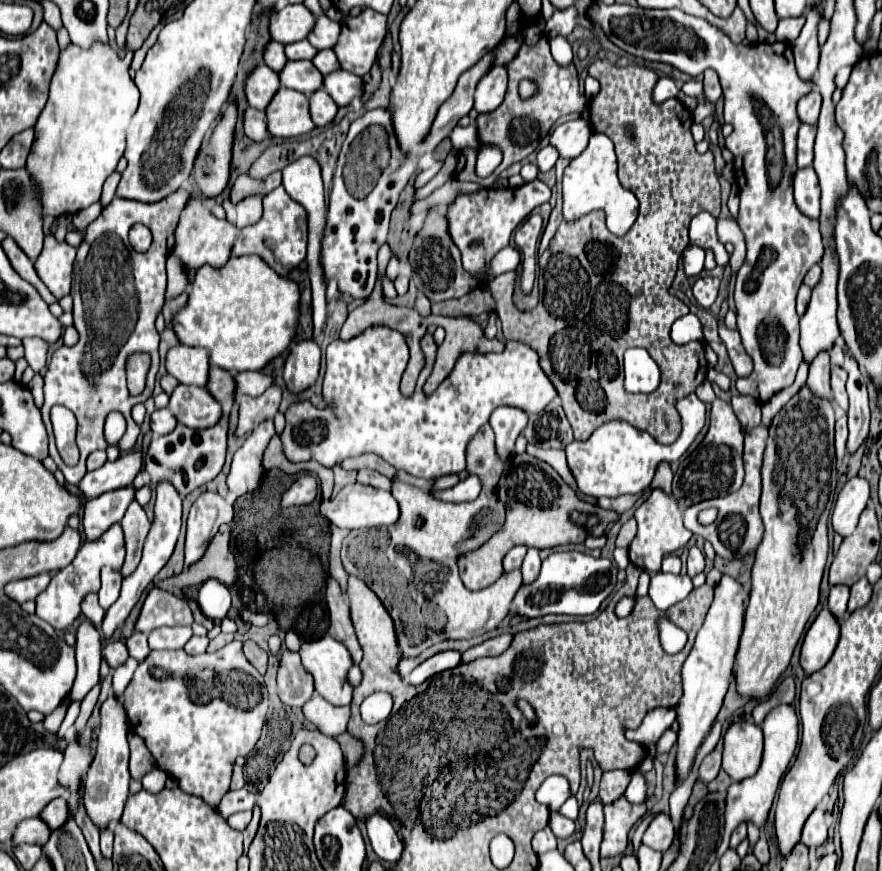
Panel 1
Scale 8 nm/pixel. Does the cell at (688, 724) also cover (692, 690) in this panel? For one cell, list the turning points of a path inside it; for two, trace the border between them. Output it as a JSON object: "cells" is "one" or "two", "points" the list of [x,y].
{"cells":"one","points":[[690,707]]}

